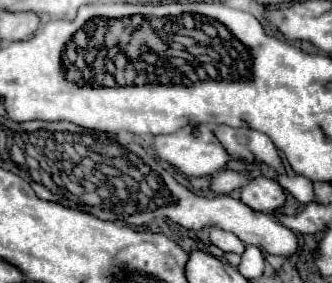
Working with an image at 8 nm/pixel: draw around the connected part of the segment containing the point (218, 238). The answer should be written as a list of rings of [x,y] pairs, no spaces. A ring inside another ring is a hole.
[[[211,227],[211,231],[209,231],[209,239],[211,239],[213,245],[217,245],[225,253],[237,253],[237,255],[241,255],[243,249],[245,249],[245,243],[237,235],[221,231],[221,229],[215,229],[215,227]]]

